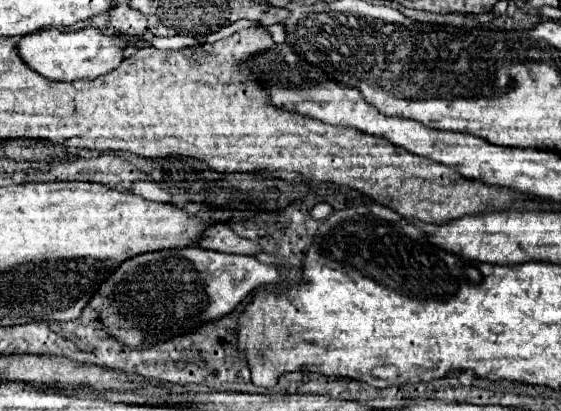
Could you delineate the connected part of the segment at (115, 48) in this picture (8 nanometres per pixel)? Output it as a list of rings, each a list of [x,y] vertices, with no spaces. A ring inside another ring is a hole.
[[[82,28],[76,32],[60,32],[60,30],[38,30],[30,36],[24,36],[16,48],[18,54],[22,54],[22,58],[26,60],[26,64],[30,64],[30,68],[34,68],[38,74],[50,78],[50,80],[64,80],[64,82],[72,82],[72,80],[94,80],[98,76],[108,74],[112,68],[118,68],[118,64],[124,60],[124,50],[126,46],[122,46],[124,42],[128,42],[128,36],[122,34],[106,34],[100,28]]]

